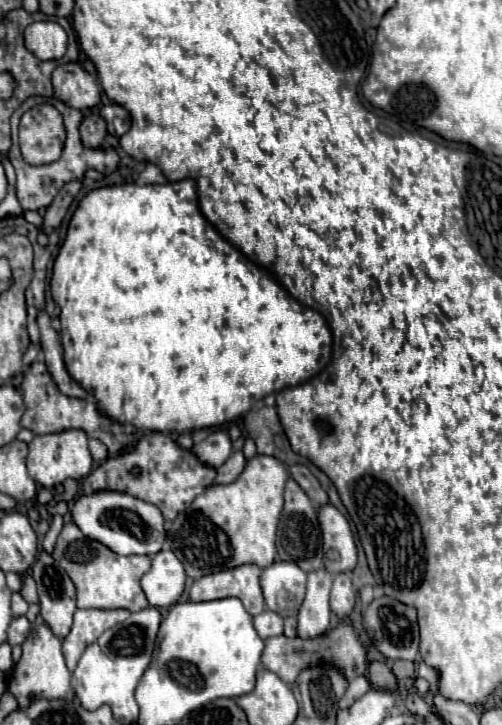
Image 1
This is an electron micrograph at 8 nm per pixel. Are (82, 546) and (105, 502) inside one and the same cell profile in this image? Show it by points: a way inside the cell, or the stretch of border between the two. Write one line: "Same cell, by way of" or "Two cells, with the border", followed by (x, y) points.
Two cells, with the border (73, 521), (85, 536), (95, 539), (97, 542), (102, 542), (113, 550), (115, 554), (150, 557)

